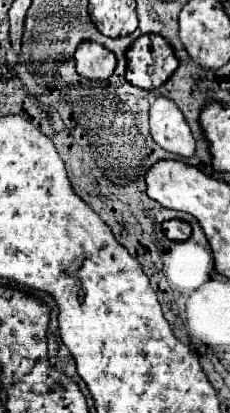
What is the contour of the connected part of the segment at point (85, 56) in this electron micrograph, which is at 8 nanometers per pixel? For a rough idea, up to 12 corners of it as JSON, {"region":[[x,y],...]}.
{"region":[[96,42],[76,48],[76,72],[90,80],[108,80],[114,54]]}

